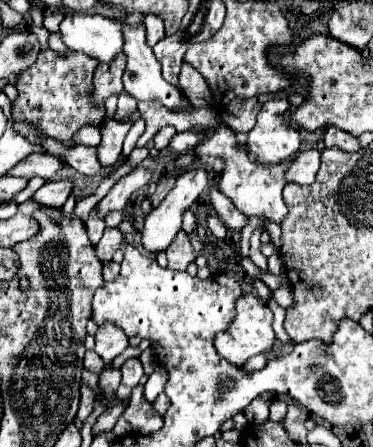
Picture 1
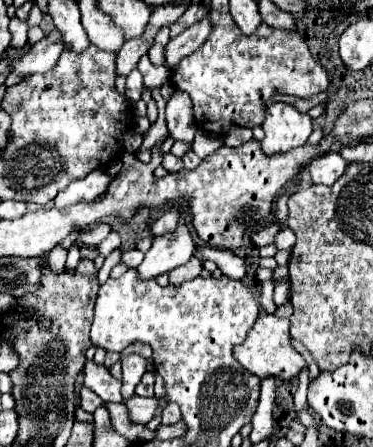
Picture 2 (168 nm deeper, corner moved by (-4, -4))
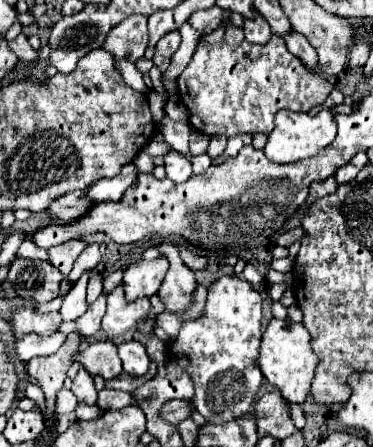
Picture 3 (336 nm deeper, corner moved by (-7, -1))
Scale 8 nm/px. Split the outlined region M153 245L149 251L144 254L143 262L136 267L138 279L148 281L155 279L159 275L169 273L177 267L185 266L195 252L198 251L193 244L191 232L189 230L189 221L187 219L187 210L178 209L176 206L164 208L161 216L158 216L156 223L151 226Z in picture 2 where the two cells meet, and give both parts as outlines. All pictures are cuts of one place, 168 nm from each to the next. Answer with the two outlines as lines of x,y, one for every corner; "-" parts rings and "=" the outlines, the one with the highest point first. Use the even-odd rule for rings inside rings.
176,206
164,208
161,216
158,216
156,223
151,226
152,236
162,236
174,233
177,229
180,216
181,211
176,208
=
181,209
177,229
172,234
152,236
153,245
144,254
143,262
136,267
138,279
148,281
185,266
195,252
187,219
187,210

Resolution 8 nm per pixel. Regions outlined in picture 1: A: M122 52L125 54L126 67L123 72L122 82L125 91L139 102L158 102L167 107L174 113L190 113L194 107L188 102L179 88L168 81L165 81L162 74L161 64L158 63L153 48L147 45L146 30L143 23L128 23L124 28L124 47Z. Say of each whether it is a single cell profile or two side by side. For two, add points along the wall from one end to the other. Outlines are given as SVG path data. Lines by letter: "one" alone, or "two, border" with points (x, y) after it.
A: one

